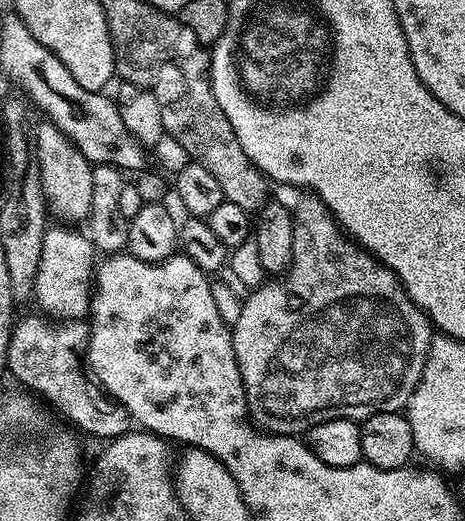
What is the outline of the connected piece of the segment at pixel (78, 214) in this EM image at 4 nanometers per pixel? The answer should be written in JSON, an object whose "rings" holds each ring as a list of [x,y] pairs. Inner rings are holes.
{"rings":[[[55,122],[37,123],[36,153],[38,154],[38,164],[40,166],[40,177],[42,178],[42,190],[44,191],[45,205],[47,205],[51,211],[53,208],[58,215],[68,219],[65,221],[87,221],[88,215],[90,214],[90,198],[94,194],[94,174],[92,173],[94,166],[88,161],[86,154],[82,154],[82,150],[78,150],[78,146],[57,126]]]}

